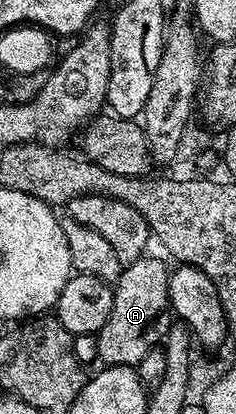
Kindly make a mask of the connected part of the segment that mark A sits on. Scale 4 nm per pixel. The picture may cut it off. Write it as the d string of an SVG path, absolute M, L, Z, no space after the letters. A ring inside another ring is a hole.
M143 257L123 266L122 276L113 284L114 300L110 319L98 330L98 358L111 367L137 368L147 353L165 340L172 326L170 272L158 259Z

